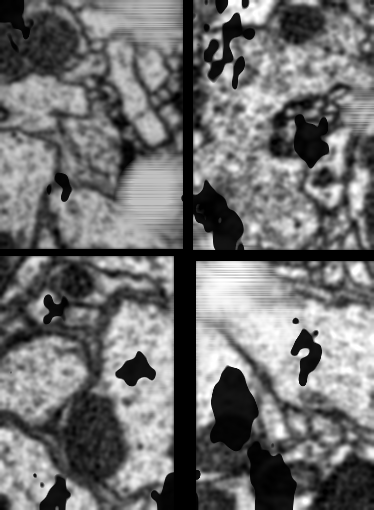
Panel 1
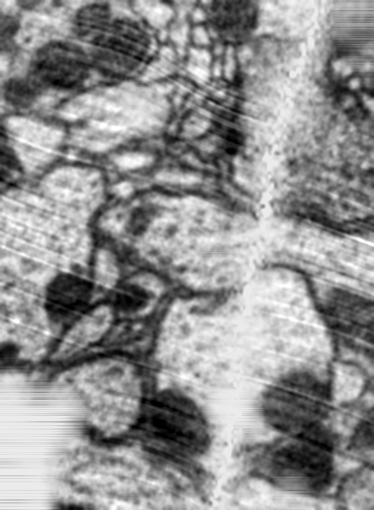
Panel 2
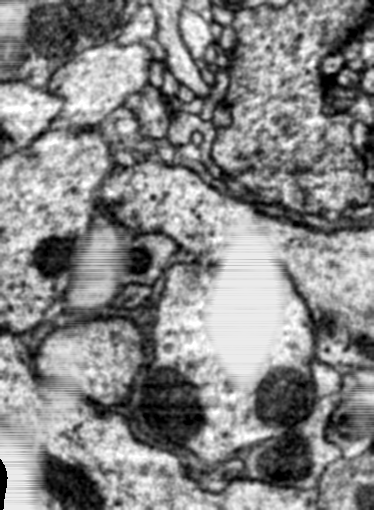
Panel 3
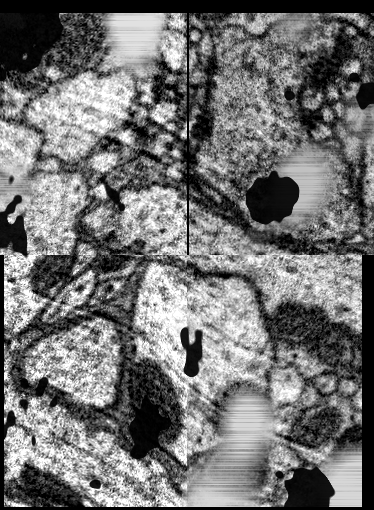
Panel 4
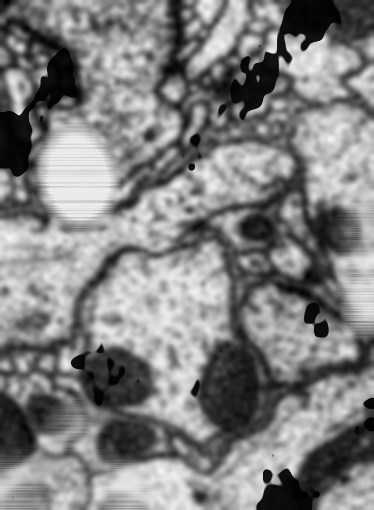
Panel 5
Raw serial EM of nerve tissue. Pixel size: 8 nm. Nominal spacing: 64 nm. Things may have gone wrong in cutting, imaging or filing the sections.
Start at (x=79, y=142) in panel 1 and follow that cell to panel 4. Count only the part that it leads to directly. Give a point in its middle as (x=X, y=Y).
(x=129, y=143)

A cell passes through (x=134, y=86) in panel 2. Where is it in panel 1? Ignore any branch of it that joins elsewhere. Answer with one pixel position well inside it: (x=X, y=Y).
(x=30, y=103)

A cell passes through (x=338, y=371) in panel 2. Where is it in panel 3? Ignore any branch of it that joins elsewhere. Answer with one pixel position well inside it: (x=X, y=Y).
(x=327, y=381)

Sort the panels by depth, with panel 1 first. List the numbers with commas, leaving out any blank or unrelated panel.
1, 5, 3, 4, 2

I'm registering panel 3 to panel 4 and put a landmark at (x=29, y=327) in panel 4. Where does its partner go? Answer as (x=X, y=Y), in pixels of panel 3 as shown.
(x=43, y=317)

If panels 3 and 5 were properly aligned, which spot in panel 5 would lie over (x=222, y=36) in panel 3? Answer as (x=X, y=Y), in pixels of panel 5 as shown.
(x=184, y=0)

